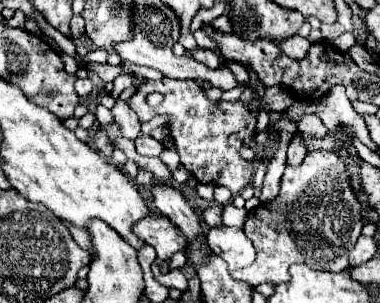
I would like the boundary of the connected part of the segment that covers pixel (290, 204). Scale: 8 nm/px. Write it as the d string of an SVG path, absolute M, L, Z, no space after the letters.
M326 150L308 152L308 160L302 160L302 166L286 166L278 196L248 214L244 234L254 242L256 260L252 266L232 272L234 280L250 286L262 282L276 286L290 282L288 268L292 264L306 264L312 270L328 272L348 270L348 252L364 226L364 208L350 178L350 164L340 154Z

